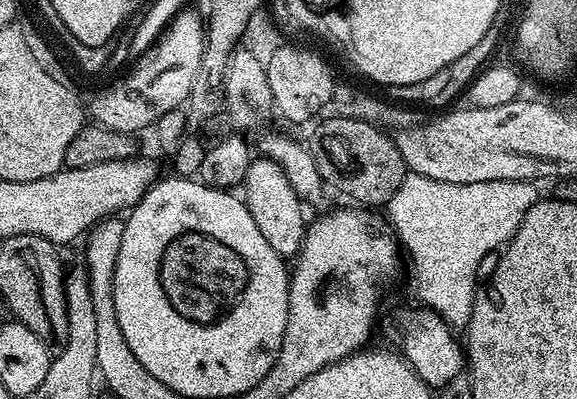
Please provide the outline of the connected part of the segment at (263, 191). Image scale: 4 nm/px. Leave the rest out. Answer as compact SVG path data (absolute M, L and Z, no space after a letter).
M266 158L250 159L243 183L243 199L251 218L255 218L255 226L259 226L263 238L267 238L271 250L275 250L283 258L296 257L305 241L306 209L296 190L292 188L284 170Z

